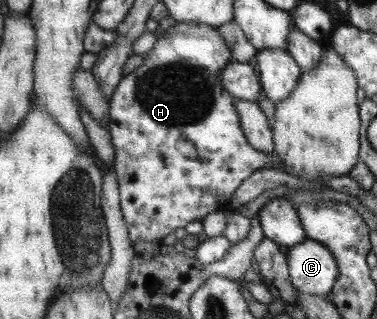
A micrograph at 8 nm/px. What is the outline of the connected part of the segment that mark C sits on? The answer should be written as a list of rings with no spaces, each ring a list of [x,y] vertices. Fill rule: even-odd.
[[[306,238],[288,247],[285,258],[294,289],[325,297],[335,286],[339,265],[328,248],[324,248],[320,242]]]

